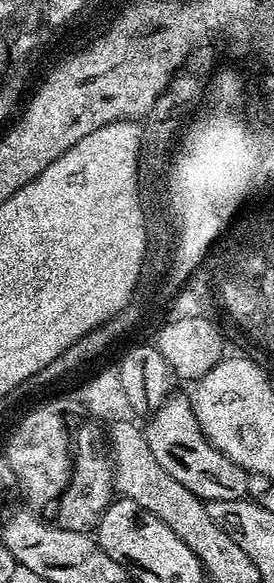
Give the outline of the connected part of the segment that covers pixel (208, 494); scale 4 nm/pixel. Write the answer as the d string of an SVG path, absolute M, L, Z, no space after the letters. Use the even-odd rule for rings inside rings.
M167 396L151 412L147 421L148 426L144 425L142 430L150 445L151 454L158 459L167 474L200 497L201 501L242 501L249 496L248 470L235 465L208 441L208 436L200 429L192 410L192 402L187 396Z

